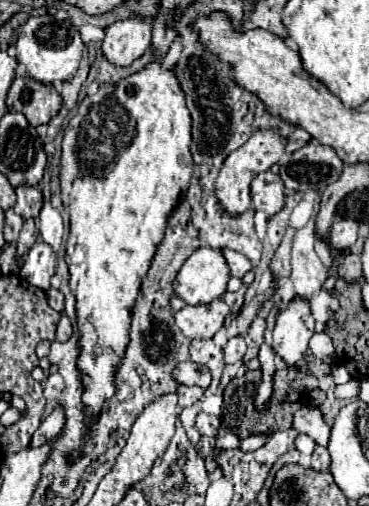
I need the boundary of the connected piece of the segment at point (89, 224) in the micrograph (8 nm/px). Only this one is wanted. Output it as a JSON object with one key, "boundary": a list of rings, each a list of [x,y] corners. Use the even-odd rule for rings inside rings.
{"boundary":[[[162,60],[156,62],[148,62],[140,72],[122,78],[116,84],[100,84],[98,92],[94,96],[86,96],[80,106],[78,112],[74,114],[74,118],[70,118],[64,140],[62,140],[62,170],[60,170],[60,186],[62,186],[62,202],[64,202],[64,210],[70,216],[70,236],[66,242],[66,264],[70,270],[70,290],[76,296],[76,314],[78,314],[78,326],[80,326],[80,356],[78,356],[78,368],[82,372],[82,382],[84,382],[84,404],[86,404],[86,418],[92,420],[100,414],[100,410],[104,408],[106,398],[110,398],[114,394],[114,372],[116,366],[120,362],[120,358],[124,356],[126,344],[128,344],[128,330],[130,330],[130,308],[134,306],[134,300],[140,294],[140,280],[146,274],[150,260],[156,252],[158,242],[164,238],[164,228],[168,222],[170,212],[174,210],[178,198],[182,196],[182,192],[188,188],[190,184],[190,176],[194,170],[194,162],[192,162],[192,154],[190,154],[190,142],[192,142],[192,118],[186,106],[186,96],[182,94],[182,88],[178,86],[178,78],[174,74],[174,68],[166,68],[162,64]]]}

